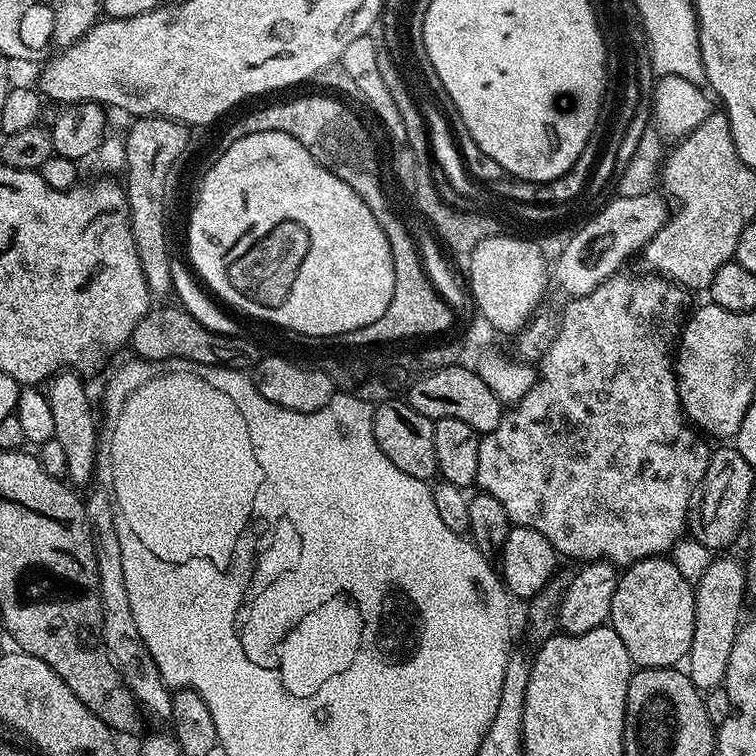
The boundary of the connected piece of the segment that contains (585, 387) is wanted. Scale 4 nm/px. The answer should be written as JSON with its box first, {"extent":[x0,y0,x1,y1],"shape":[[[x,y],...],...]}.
{"extent":[475,274,710,566],"shape":[[[617,274],[611,276],[606,282],[602,282],[600,286],[594,289],[590,294],[585,296],[577,296],[569,299],[568,304],[564,308],[564,313],[560,316],[560,324],[555,325],[552,341],[548,343],[548,349],[538,361],[538,379],[532,388],[517,400],[511,410],[505,411],[500,417],[498,426],[494,430],[483,433],[478,446],[478,474],[476,475],[475,487],[482,492],[488,492],[494,498],[498,498],[498,502],[502,502],[502,506],[506,510],[509,521],[513,525],[521,528],[529,528],[530,530],[538,530],[538,534],[542,534],[542,538],[546,538],[552,543],[552,547],[556,549],[561,557],[569,556],[572,560],[580,560],[579,562],[595,562],[597,560],[606,560],[610,564],[617,566],[627,566],[645,560],[651,556],[664,556],[671,553],[672,548],[685,535],[684,527],[688,524],[688,507],[693,507],[694,497],[697,495],[698,489],[701,487],[704,479],[704,471],[708,469],[708,457],[710,448],[707,448],[702,441],[696,440],[697,433],[690,427],[689,421],[682,415],[680,406],[680,395],[676,389],[676,374],[674,371],[674,345],[679,341],[682,331],[682,325],[686,319],[686,311],[684,312],[684,296],[685,289],[678,284],[673,284],[671,280],[657,276],[655,274],[643,274],[644,276],[624,276],[625,274]]]}

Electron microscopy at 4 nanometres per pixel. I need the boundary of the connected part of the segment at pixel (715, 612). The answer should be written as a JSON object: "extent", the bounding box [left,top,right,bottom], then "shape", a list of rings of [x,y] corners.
{"extent":[686,559,746,690],"shape":[[[713,559],[712,565],[706,570],[706,574],[702,574],[702,578],[695,581],[694,591],[696,594],[696,621],[694,622],[692,649],[688,651],[686,657],[686,671],[696,688],[709,690],[723,685],[724,675],[730,662],[730,650],[736,641],[738,621],[741,619],[741,617],[739,618],[740,603],[746,600],[743,563],[739,559],[738,561]]]}

